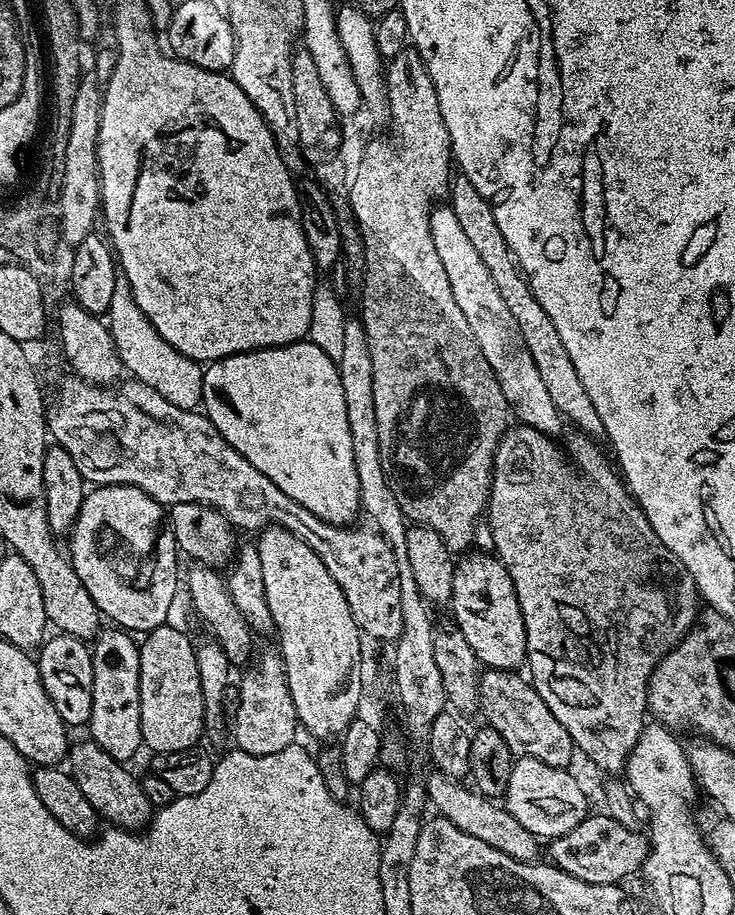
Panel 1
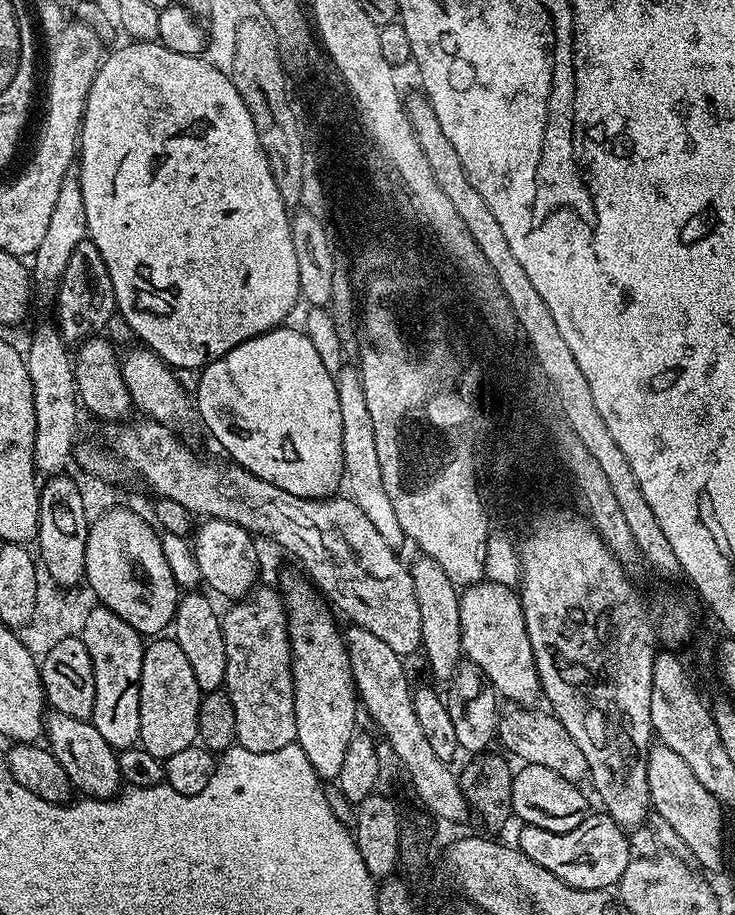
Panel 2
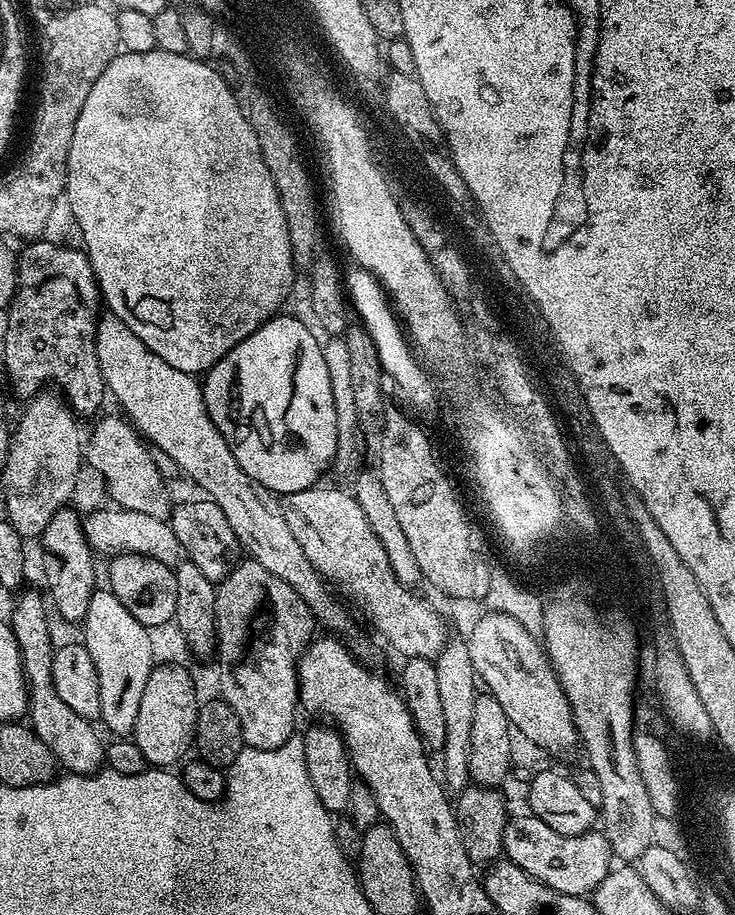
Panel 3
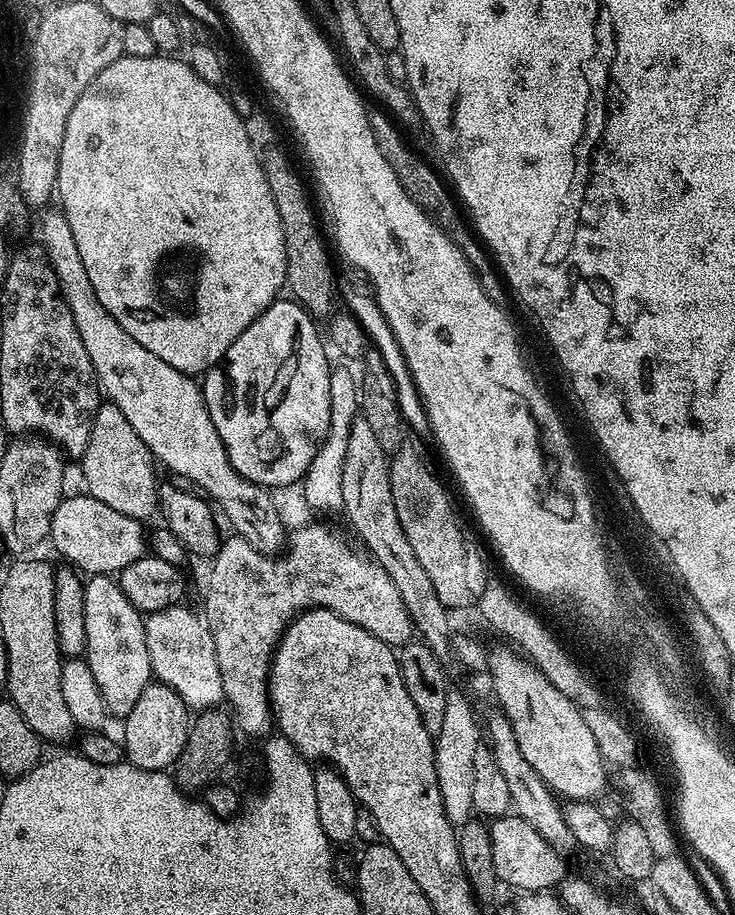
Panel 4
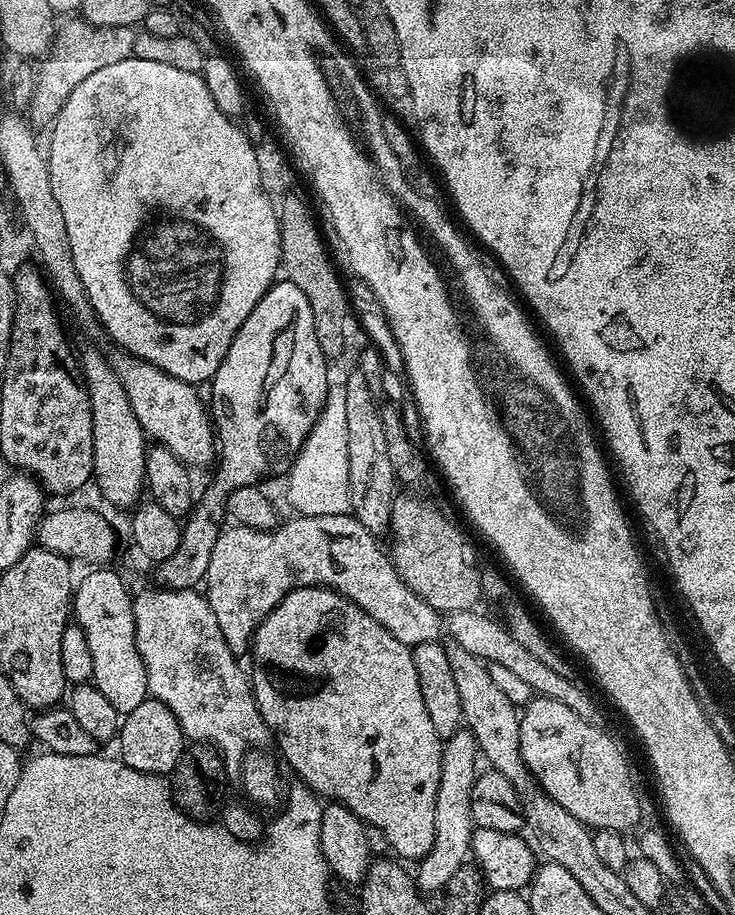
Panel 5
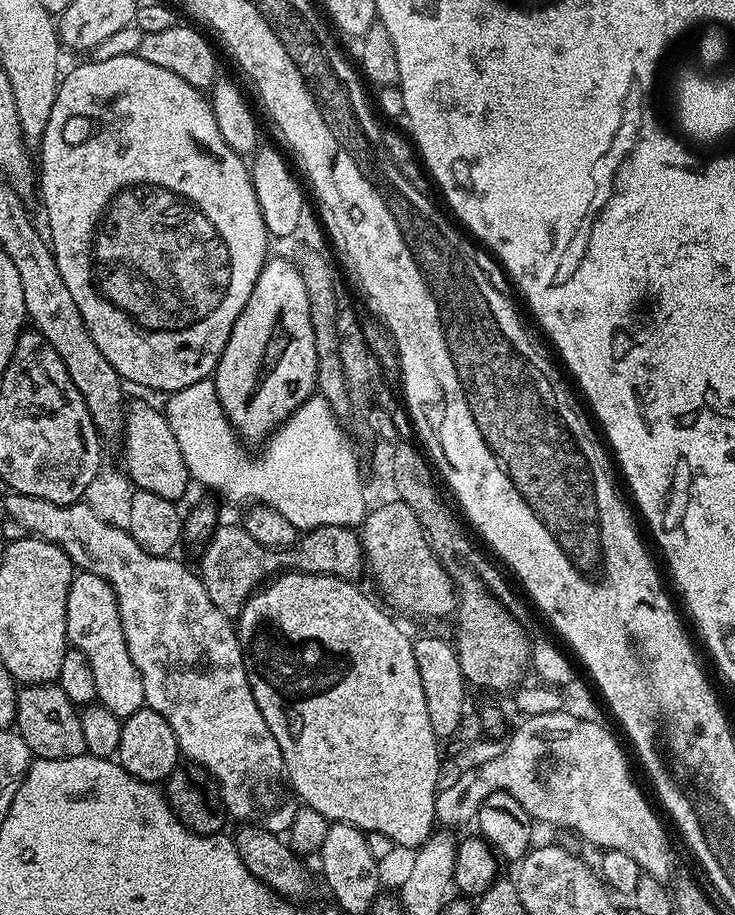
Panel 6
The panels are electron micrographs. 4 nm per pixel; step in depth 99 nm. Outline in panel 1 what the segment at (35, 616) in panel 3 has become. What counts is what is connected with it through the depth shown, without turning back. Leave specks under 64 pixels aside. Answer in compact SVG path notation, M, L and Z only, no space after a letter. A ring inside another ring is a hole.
M83 738L71 745L66 757L67 771L72 773L74 782L78 782L78 790L94 806L101 821L117 828L140 830L152 819L154 805L146 798L146 790L142 790L138 776L127 772L125 765L119 760L110 758L102 746L98 746L90 738Z

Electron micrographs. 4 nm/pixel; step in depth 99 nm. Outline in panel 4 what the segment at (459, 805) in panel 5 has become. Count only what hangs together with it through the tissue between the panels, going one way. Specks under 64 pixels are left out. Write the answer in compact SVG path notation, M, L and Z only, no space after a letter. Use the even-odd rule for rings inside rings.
M456 690L449 691L444 714L442 730L434 738L434 770L438 774L438 790L442 790L446 818L450 818L453 826L463 826L474 816L474 754L482 746L482 724L476 721L471 702Z

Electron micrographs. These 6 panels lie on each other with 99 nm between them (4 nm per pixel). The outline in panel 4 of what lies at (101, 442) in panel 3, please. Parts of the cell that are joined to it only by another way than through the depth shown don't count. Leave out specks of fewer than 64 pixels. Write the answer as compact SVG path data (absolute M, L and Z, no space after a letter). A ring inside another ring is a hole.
M101 403L96 411L90 430L90 442L79 464L84 471L87 495L106 503L121 514L126 514L127 518L141 522L148 522L152 515L157 515L160 484L156 480L157 465L152 451L148 449L146 442L142 442L142 438L138 438L138 434L134 434L134 426L126 422L126 414L122 414L116 404Z

